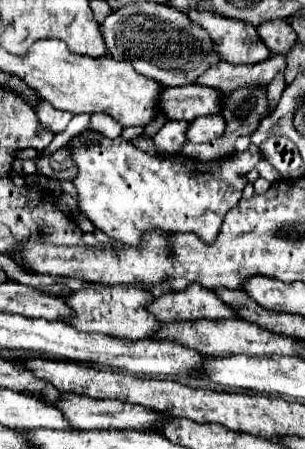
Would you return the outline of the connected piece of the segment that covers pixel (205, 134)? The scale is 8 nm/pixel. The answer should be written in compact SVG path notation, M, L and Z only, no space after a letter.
M208 115L208 117L198 117L190 123L186 137L194 143L204 143L204 141L214 141L222 137L226 127L226 121L220 115Z

